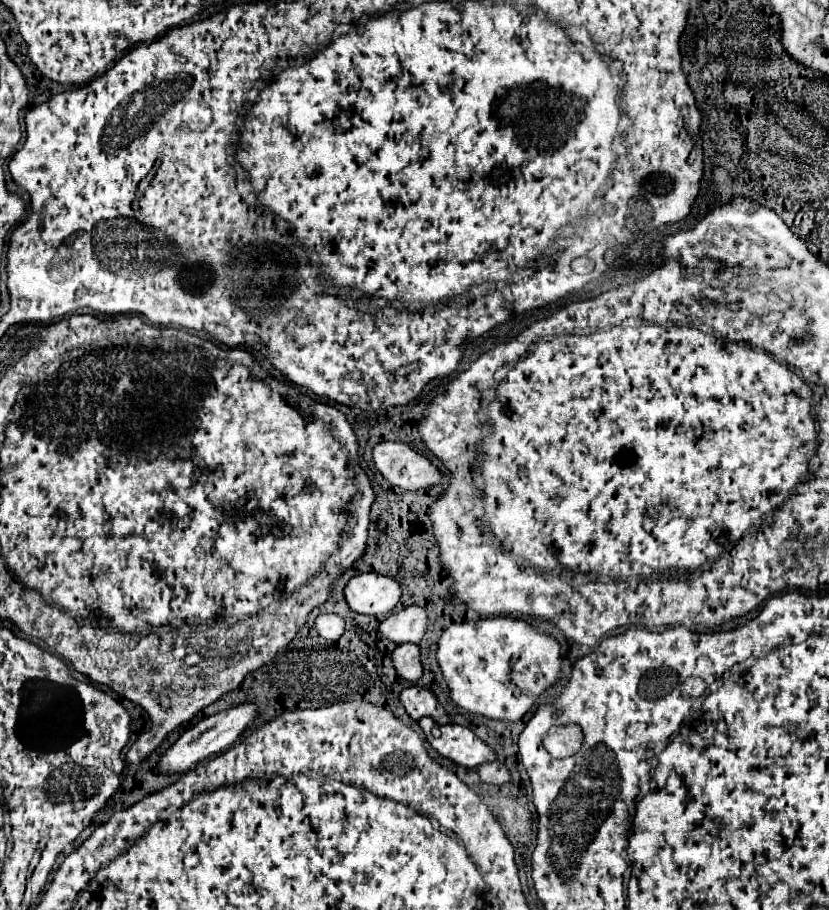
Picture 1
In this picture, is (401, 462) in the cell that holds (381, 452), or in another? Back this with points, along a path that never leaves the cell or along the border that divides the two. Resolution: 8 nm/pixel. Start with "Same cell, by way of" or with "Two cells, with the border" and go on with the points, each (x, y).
Same cell, by way of (394, 454)

